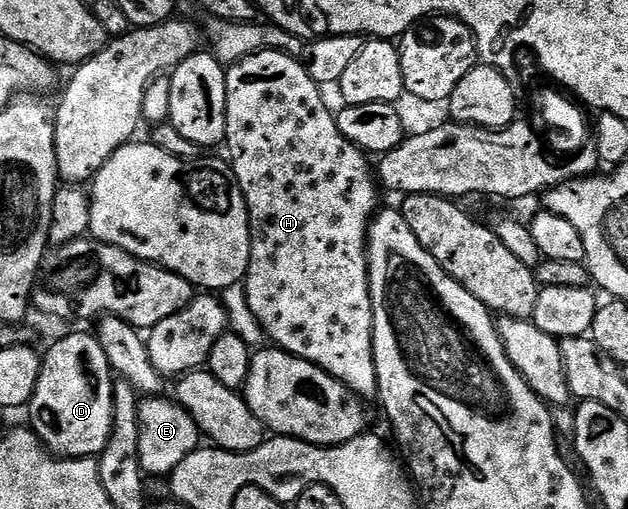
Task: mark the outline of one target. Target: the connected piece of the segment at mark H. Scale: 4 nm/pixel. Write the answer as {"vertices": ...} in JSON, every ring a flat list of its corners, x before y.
{"vertices":[[274,49,255,51,252,55,246,55,240,59,239,62,230,64,226,68,226,73,225,133,227,138,225,148,227,147,228,151,226,154,229,156,229,162,235,171,237,181,241,185,241,193,247,202,247,216,251,222,251,260,247,266,245,280,249,309,253,309,253,317,257,317,257,321,263,327,264,336,274,346,317,365,334,379,340,379,356,395,374,396,378,392,379,382,373,349,373,305,371,304,371,282,367,272,367,230,371,228,371,221,375,218,377,208,380,206,378,205,380,188,377,186,377,175,373,170,373,163,370,163,372,160,357,145,353,145,353,141,349,141,345,133,341,133,337,115,325,107,325,102,319,92,319,84,313,81,313,77,309,77,306,66,296,56]]}

